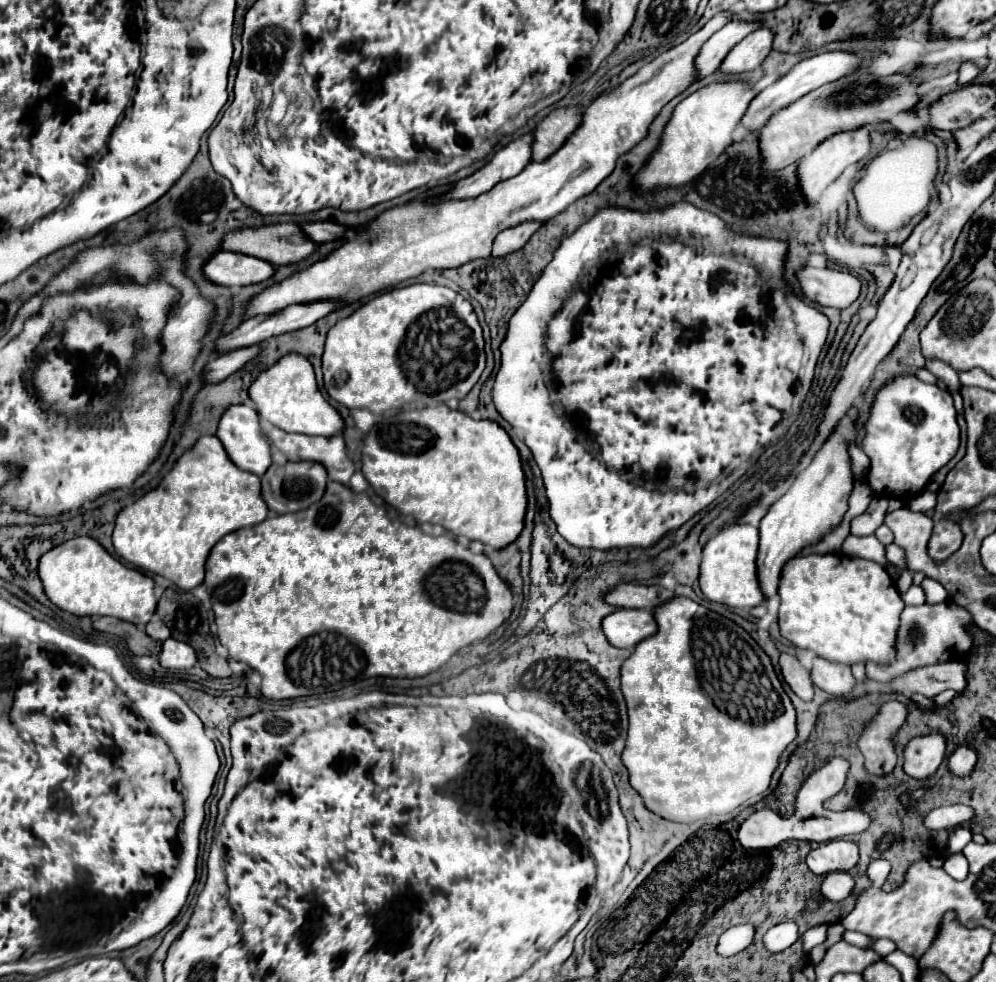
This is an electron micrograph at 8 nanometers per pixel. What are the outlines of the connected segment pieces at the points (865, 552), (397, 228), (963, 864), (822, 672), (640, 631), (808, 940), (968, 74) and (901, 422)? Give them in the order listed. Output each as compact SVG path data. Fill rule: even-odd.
M849 536L849 540L845 540L843 554L847 556L853 554L865 560L873 560L873 562L879 562L883 568L889 568L889 560L885 558L885 546L875 536L865 536L865 538Z
M733 10L715 14L683 44L663 52L623 84L593 100L581 114L577 130L545 162L529 164L521 174L503 180L485 192L485 196L477 196L477 200L453 200L435 206L409 202L383 212L379 218L363 226L355 240L347 240L339 250L315 262L311 268L301 270L299 274L293 274L257 294L249 304L249 316L271 314L297 302L323 298L339 298L345 304L351 304L363 296L415 278L427 268L459 268L471 260L489 258L495 236L505 228L523 222L545 224L553 216L561 214L569 204L593 192L615 170L619 156L645 138L645 132L661 108L697 80L699 72L695 60L701 46L733 18Z
M961 852L951 854L951 856L945 860L943 868L945 868L945 872L947 872L949 876L953 876L955 880L963 880L963 878L967 876L967 860L965 860L965 856L963 856Z
M823 658L813 660L811 680L817 688L821 688L823 692L827 692L833 698L847 698L857 684L849 666L833 664Z
M619 608L603 620L603 632L605 632L607 640L613 646L617 646L617 648L635 648L641 640L645 640L645 638L649 638L657 632L655 614L649 612L649 610Z
M827 924L816 925L803 935L803 951L807 955L812 948L825 941L827 935Z
M965 62L965 64L961 64L958 83L961 86L966 85L967 82L971 82L971 80L973 80L973 76L978 74L979 71L979 68L975 66L975 64L971 64L971 62Z
M915 376L895 378L877 394L877 400L871 408L871 416L867 420L867 436L861 440L861 448L871 458L867 482L877 496L907 500L919 494L927 486L929 478L937 470L941 470L957 454L959 448L959 424L951 394L937 386L919 382Z

